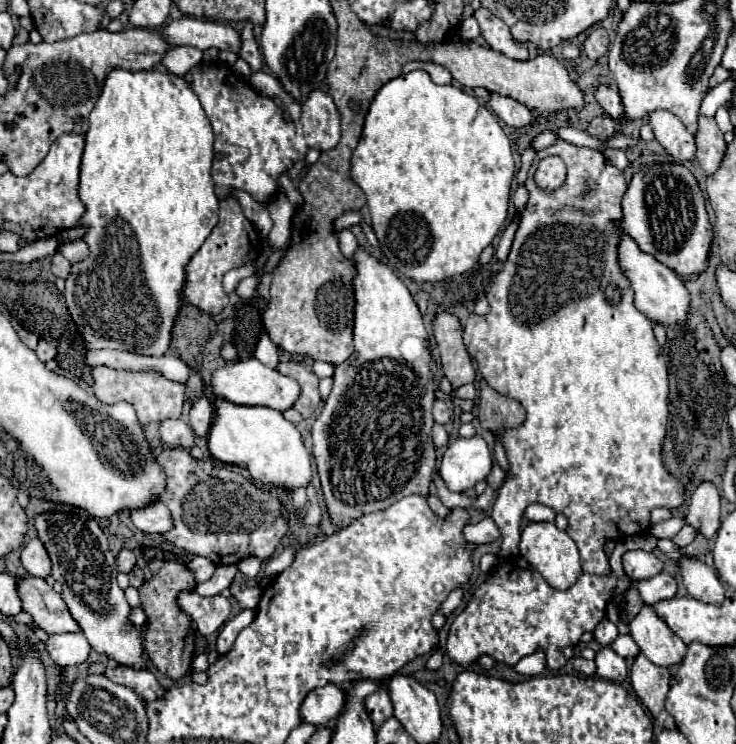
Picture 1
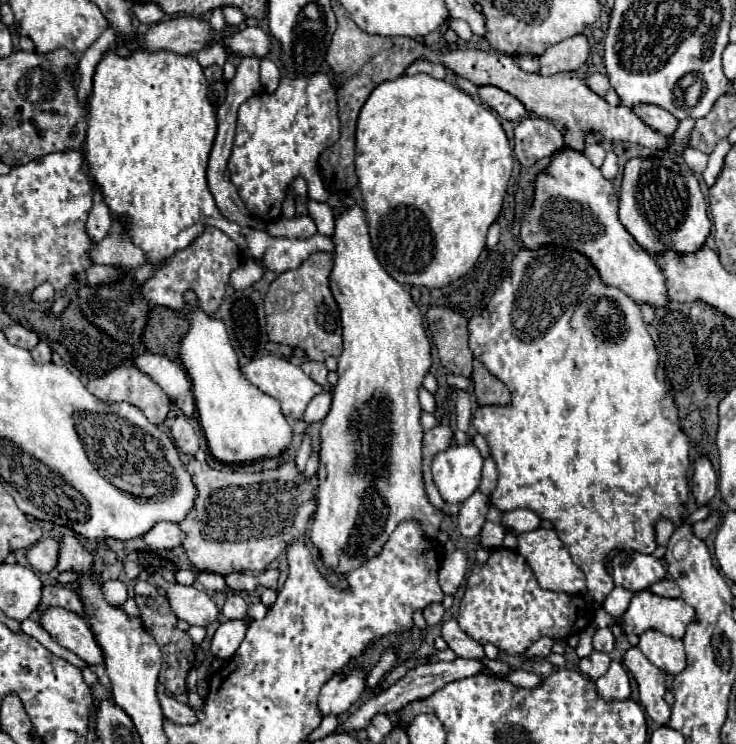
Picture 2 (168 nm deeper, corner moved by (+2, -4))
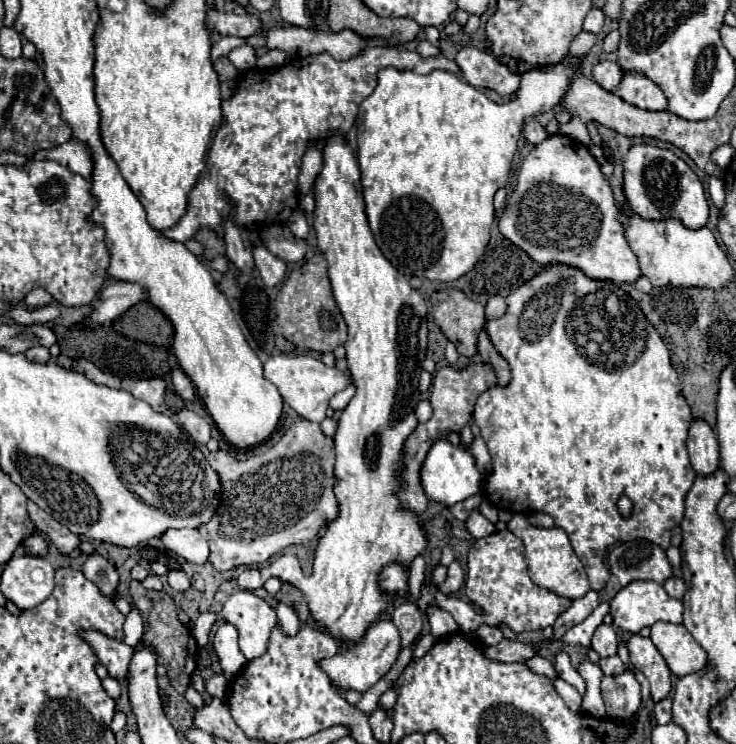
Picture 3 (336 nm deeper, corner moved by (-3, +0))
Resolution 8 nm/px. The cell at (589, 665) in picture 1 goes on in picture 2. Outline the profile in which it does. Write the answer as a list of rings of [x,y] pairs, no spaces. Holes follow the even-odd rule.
[[[592,651],[590,657],[580,659],[580,671],[588,675],[592,681],[596,681],[600,675],[604,675],[610,667],[610,657],[600,651]]]

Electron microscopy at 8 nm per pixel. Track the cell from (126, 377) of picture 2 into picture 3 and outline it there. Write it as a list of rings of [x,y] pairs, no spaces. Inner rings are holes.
[[[151,377],[151,379],[123,379],[121,381],[121,389],[131,393],[137,399],[147,401],[153,409],[157,409],[159,413],[167,411],[165,405],[165,393],[167,393],[167,383],[161,381],[161,377]]]

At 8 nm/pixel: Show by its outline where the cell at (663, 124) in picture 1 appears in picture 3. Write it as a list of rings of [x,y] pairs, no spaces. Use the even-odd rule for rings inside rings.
[[[625,73],[617,93],[621,99],[625,99],[627,103],[639,109],[647,109],[647,111],[667,109],[667,101],[661,89],[653,81],[649,81],[645,75],[639,75],[639,73]]]

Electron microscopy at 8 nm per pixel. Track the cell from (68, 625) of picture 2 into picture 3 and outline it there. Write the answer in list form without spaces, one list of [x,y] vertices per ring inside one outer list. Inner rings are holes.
[[[95,629],[81,631],[81,639],[95,651],[97,659],[107,667],[111,677],[127,677],[127,665],[133,657],[133,647],[125,645],[119,639],[111,639]]]

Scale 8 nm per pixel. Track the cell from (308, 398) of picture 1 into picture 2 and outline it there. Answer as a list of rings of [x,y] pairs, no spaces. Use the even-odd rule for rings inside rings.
[[[306,359],[304,361],[304,373],[308,373],[314,381],[320,381],[320,385],[326,385],[326,373],[328,373],[328,369],[326,369],[324,363]]]

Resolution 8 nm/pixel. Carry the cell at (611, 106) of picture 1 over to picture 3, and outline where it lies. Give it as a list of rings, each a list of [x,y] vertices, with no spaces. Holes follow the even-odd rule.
[[[601,61],[593,69],[593,81],[597,85],[601,85],[605,91],[611,91],[611,93],[617,91],[617,85],[621,83],[621,77],[623,77],[623,73],[621,73],[619,65],[613,63],[613,61]]]

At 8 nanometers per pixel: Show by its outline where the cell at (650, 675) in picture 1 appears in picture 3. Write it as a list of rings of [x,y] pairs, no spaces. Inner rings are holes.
[[[633,635],[627,643],[633,665],[647,677],[653,701],[661,701],[671,691],[671,671],[649,637]]]

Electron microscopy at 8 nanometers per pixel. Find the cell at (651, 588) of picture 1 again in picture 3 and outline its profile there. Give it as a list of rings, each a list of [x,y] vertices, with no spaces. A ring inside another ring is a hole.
[[[669,577],[669,581],[665,581],[663,587],[665,587],[665,591],[667,591],[671,597],[675,597],[675,599],[683,599],[685,589],[687,589],[687,587],[685,587],[685,581],[679,579],[679,577]]]

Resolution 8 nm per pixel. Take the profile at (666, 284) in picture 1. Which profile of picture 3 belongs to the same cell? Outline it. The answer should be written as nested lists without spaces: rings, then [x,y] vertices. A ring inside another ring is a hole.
[[[565,135],[547,137],[527,155],[517,177],[517,189],[499,215],[499,231],[539,265],[565,263],[581,269],[591,279],[613,283],[635,283],[643,275],[629,241],[625,241],[625,225],[619,219],[619,207],[609,177],[603,175],[601,165],[585,145]]]

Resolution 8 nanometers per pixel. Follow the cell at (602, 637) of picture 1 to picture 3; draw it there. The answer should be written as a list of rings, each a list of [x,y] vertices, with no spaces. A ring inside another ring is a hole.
[[[601,623],[597,627],[597,631],[593,633],[593,639],[591,639],[591,647],[601,655],[601,657],[609,657],[609,655],[615,655],[617,653],[617,633],[613,627]]]

